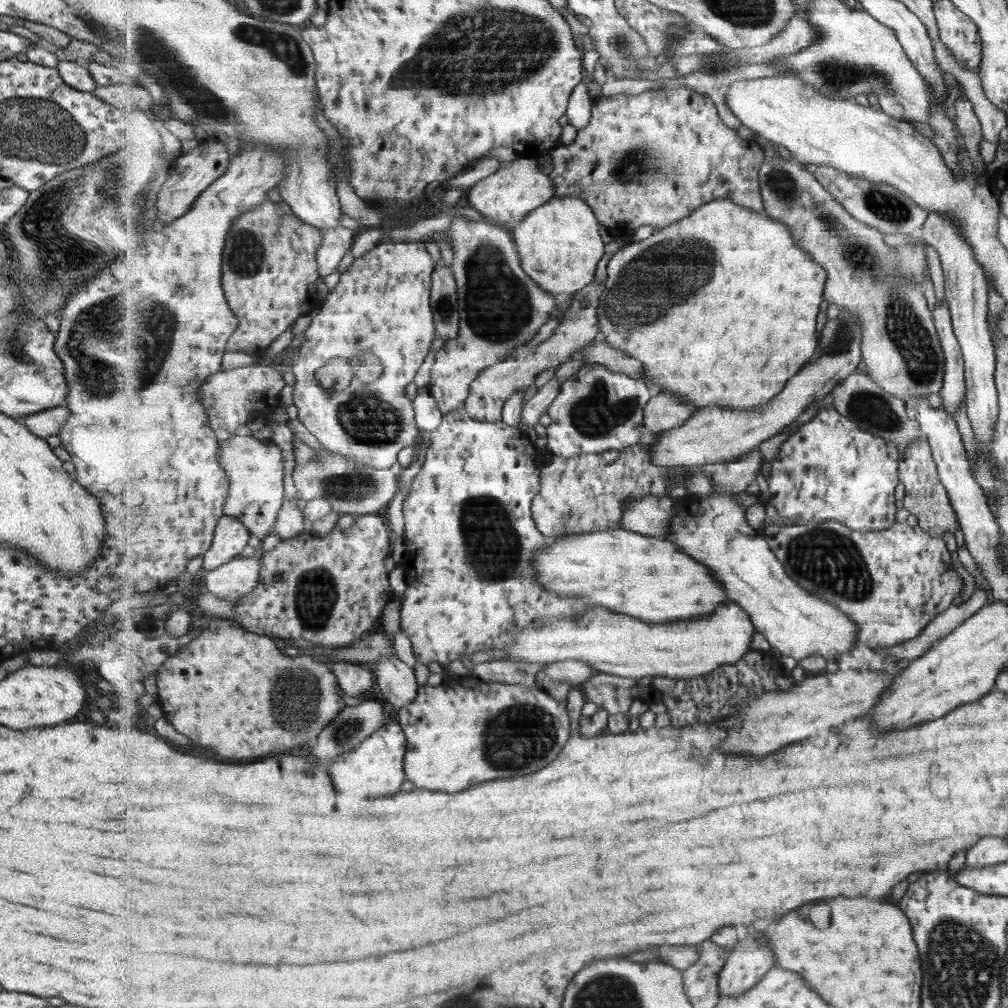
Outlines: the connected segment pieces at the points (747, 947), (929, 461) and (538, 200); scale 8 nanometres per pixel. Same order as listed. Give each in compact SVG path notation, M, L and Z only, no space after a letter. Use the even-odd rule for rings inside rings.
M747 928L747 937L729 949L726 966L720 974L719 993L735 997L753 989L777 964L775 951L766 939L764 928Z
M926 436L920 441L912 442L901 454L899 480L906 489L904 508L918 516L919 525L927 534L931 534L933 538L943 538L945 533L954 534L961 530L958 514L952 506L948 490L940 479L938 463L934 459L933 450Z
M522 154L517 160L508 162L505 167L474 184L465 195L471 207L483 218L498 224L514 225L525 220L531 210L547 204L555 196L555 188L549 175L539 169L538 159Z

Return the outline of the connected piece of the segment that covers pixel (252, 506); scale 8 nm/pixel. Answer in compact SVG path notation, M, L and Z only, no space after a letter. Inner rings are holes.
M232 434L229 439L220 440L220 458L223 469L227 471L231 482L230 497L224 514L237 517L255 537L260 540L273 534L283 502L287 502L287 450L281 450L278 442L264 440L260 437L245 437Z

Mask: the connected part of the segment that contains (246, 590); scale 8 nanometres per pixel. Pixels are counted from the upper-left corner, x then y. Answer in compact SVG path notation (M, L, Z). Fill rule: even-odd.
M235 557L231 562L226 562L216 568L215 570L209 570L203 579L206 590L214 594L220 599L225 599L231 603L236 603L251 594L257 584L259 584L259 578L261 578L261 560L260 558L253 557Z

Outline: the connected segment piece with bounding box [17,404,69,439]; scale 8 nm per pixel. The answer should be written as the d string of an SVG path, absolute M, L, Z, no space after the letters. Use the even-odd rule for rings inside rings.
M63 404L53 408L43 409L35 414L28 414L19 417L17 421L31 430L39 438L55 436L58 434L60 426L67 420L69 415L68 408Z

